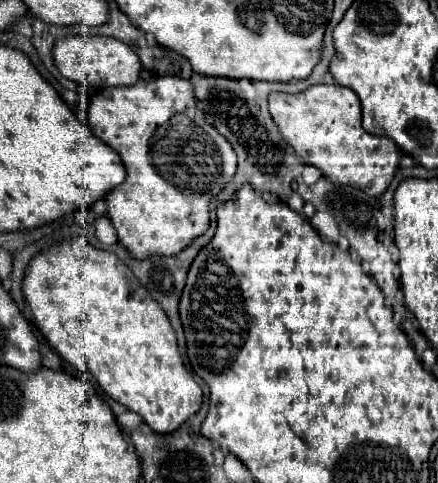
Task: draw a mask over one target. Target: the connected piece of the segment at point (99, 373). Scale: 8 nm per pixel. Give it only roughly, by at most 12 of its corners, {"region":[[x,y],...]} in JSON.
{"region":[[83,238],[31,260],[51,348],[155,432],[201,408],[165,310]]}

